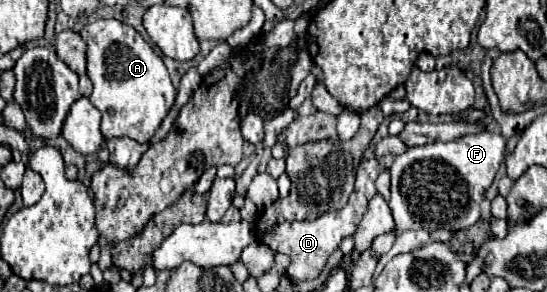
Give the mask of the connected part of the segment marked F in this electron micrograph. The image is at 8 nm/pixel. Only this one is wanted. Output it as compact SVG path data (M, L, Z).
M497 132L465 134L451 142L437 142L425 146L413 146L407 152L395 156L391 164L391 200L395 228L383 236L377 236L371 250L381 256L389 252L395 238L405 230L461 230L473 226L481 214L479 204L485 198L485 190L491 186L495 172L505 158L505 136Z

